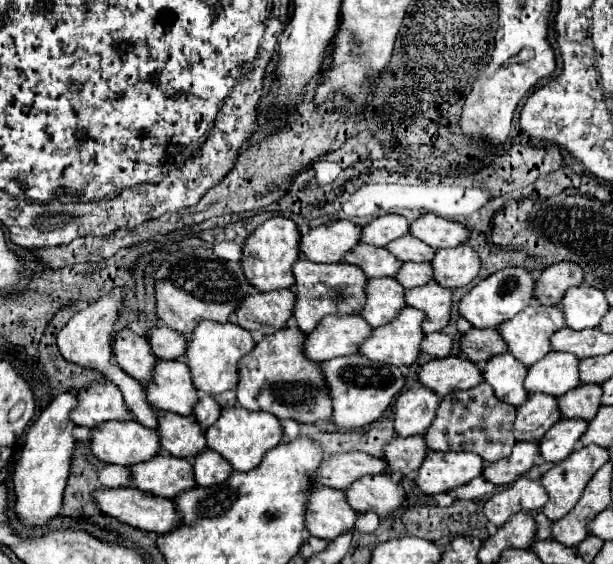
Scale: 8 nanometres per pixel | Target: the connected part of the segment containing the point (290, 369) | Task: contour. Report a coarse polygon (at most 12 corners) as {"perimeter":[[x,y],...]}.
{"perimeter":[[288,326],[240,360],[246,410],[314,424],[332,414],[320,362]]}

